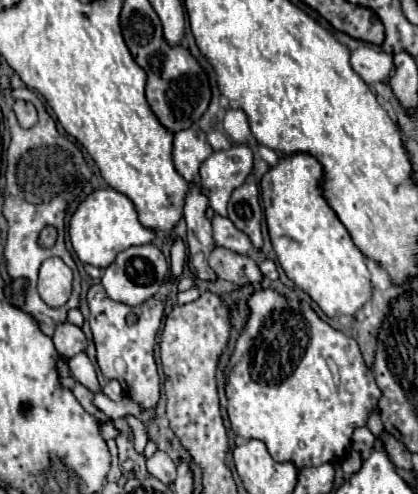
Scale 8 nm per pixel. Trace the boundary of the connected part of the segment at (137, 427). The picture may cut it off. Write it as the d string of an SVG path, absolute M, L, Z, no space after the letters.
M126 415L124 421L128 423L128 427L130 427L132 433L134 433L134 447L136 447L136 453L142 455L142 451L144 451L144 447L146 447L146 443L148 443L148 431L146 431L146 425L144 425L140 419L132 417L132 415Z

